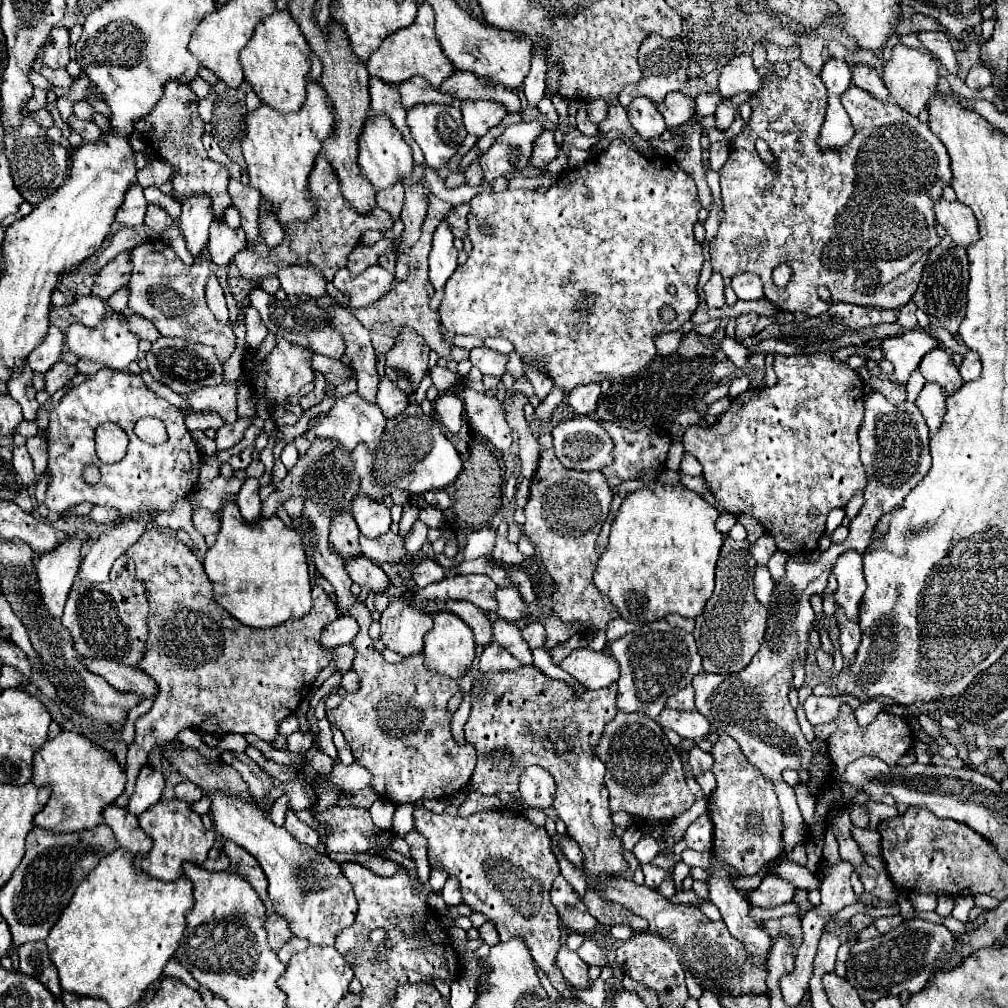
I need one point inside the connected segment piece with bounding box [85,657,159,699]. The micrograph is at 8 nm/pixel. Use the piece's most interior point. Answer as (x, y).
(123, 678)

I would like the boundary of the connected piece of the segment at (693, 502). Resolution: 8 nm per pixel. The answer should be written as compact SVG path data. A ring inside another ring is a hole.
M655 483L653 487L629 493L621 503L615 523L611 525L609 547L599 559L595 571L597 589L611 599L611 603L621 611L621 617L627 621L655 621L663 619L667 613L697 617L715 585L715 563L723 545L723 533L715 529L717 517L717 509L683 485Z

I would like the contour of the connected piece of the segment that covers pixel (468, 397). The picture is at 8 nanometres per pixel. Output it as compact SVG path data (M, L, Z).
M465 389L461 397L465 403L465 411L469 413L471 429L483 433L497 449L501 451L509 449L513 437L505 421L503 401L499 401L497 397L487 397L483 393L477 393L475 389Z

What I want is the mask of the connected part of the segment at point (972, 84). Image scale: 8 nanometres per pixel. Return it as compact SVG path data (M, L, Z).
M975 65L969 71L969 75L965 77L965 83L969 89L983 89L983 87L991 85L991 79L993 79L993 75L985 65Z

